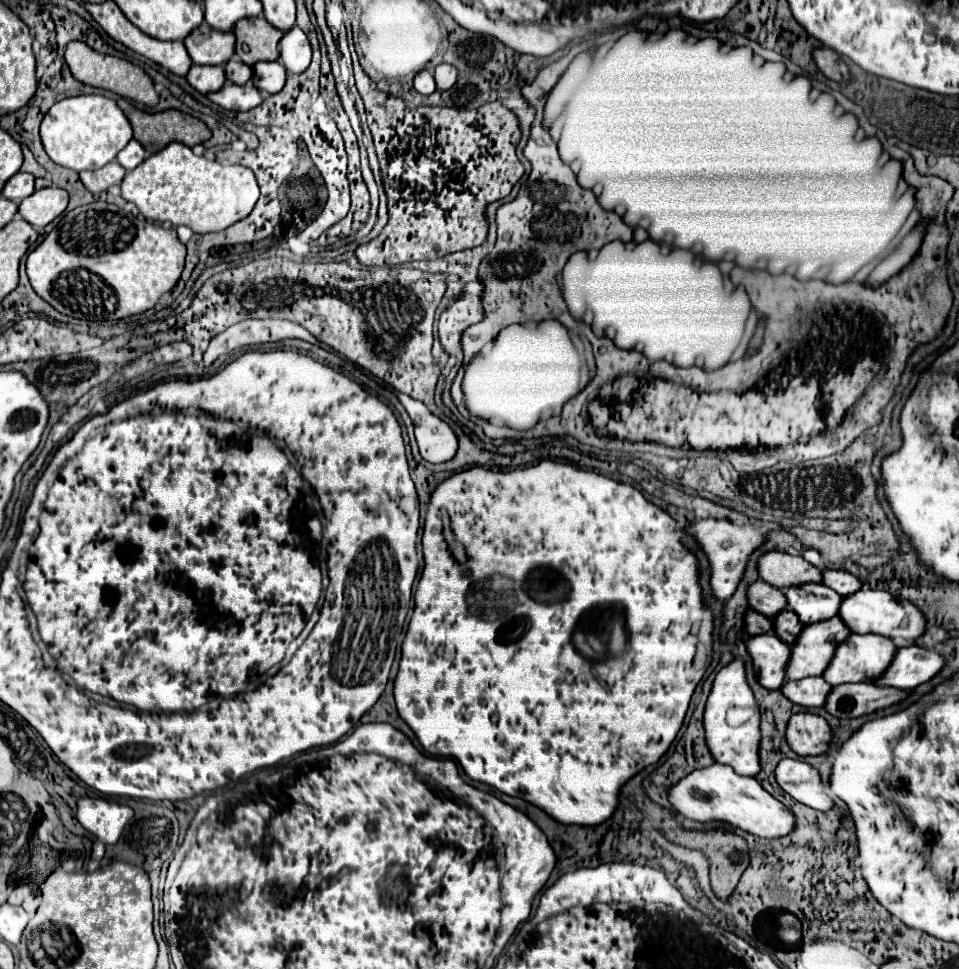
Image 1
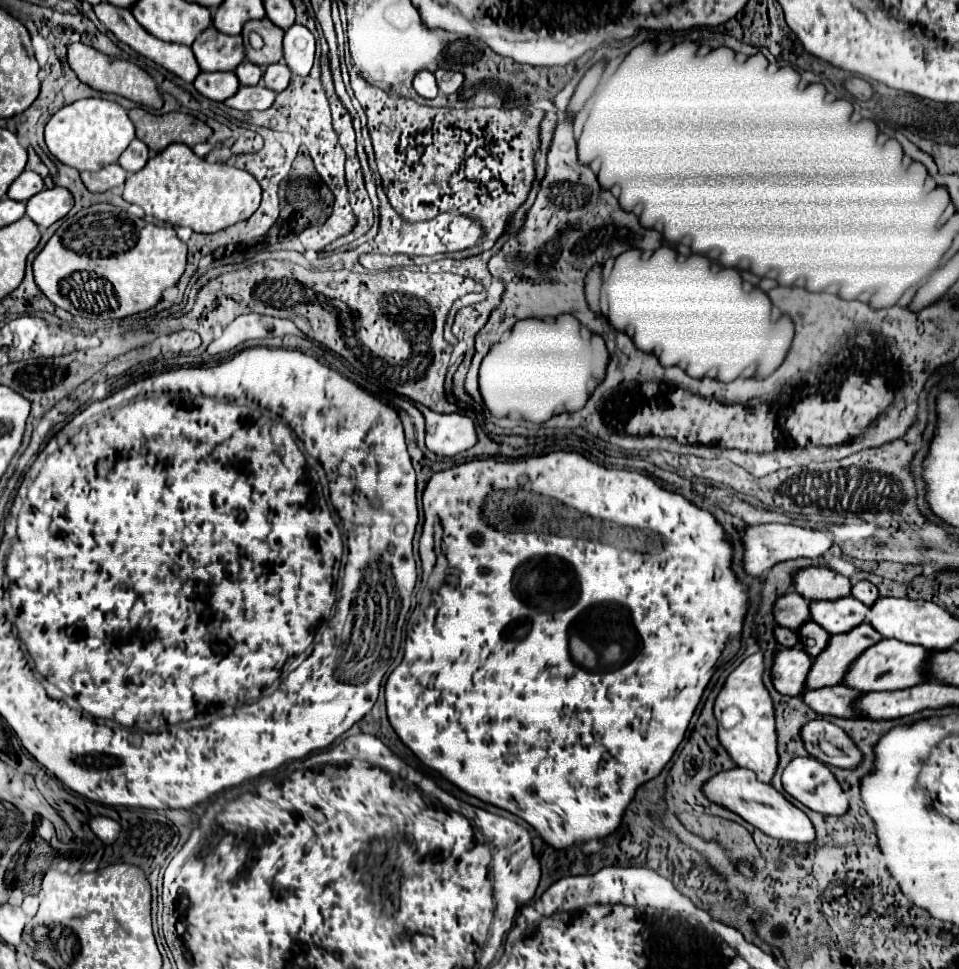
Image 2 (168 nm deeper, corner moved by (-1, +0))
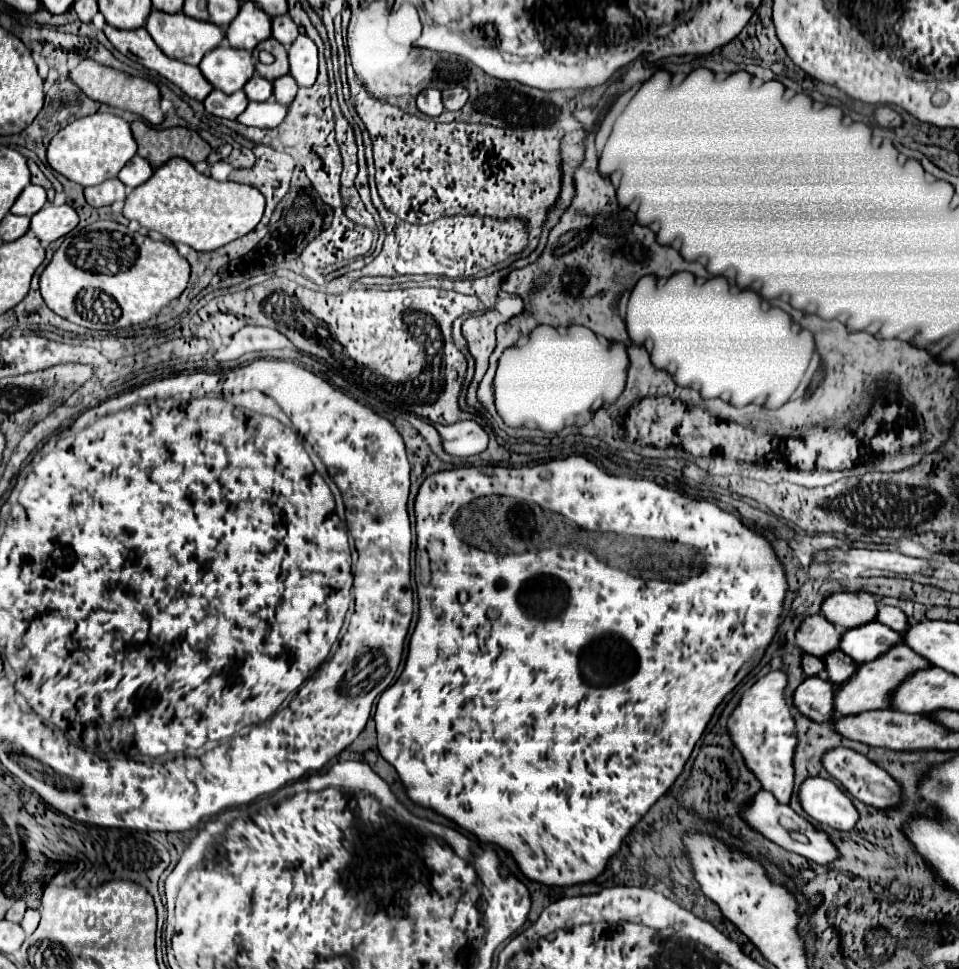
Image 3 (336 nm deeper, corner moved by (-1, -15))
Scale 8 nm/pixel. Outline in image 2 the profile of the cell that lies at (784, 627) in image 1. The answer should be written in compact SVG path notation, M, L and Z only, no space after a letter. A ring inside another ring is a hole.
M808 620L808 622L804 622L798 630L798 638L800 638L800 642L802 644L806 644L806 640L816 640L816 644L818 644L818 648L816 648L816 654L820 654L820 648L824 648L824 644L828 642L828 632L824 632L824 628L820 628L816 622L812 622L812 620Z

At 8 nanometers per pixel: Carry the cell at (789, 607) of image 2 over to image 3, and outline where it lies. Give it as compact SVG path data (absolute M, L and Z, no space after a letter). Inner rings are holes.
M822 615L806 617L796 633L798 647L814 657L826 657L840 649L842 633Z

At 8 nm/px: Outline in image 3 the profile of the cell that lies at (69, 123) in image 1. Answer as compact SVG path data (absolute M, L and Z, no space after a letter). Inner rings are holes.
M94 113L84 119L76 119L68 127L60 129L48 147L48 163L54 171L66 179L90 187L106 179L114 179L120 169L136 155L136 141L130 125L112 113Z

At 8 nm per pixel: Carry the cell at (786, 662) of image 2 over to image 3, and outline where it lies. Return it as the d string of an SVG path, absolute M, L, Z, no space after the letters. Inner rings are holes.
M810 677L796 689L794 705L816 723L832 723L836 719L834 687L820 677Z

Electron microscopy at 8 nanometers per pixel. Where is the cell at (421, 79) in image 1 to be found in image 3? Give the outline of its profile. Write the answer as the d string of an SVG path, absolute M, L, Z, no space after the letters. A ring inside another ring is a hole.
M426 89L418 95L418 109L428 117L438 117L444 111L442 93L438 89Z

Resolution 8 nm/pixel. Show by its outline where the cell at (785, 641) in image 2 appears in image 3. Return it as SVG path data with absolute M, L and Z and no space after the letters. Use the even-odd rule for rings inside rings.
M802 655L802 669L808 677L814 677L818 673L824 671L824 661L820 657L812 657L812 655Z

